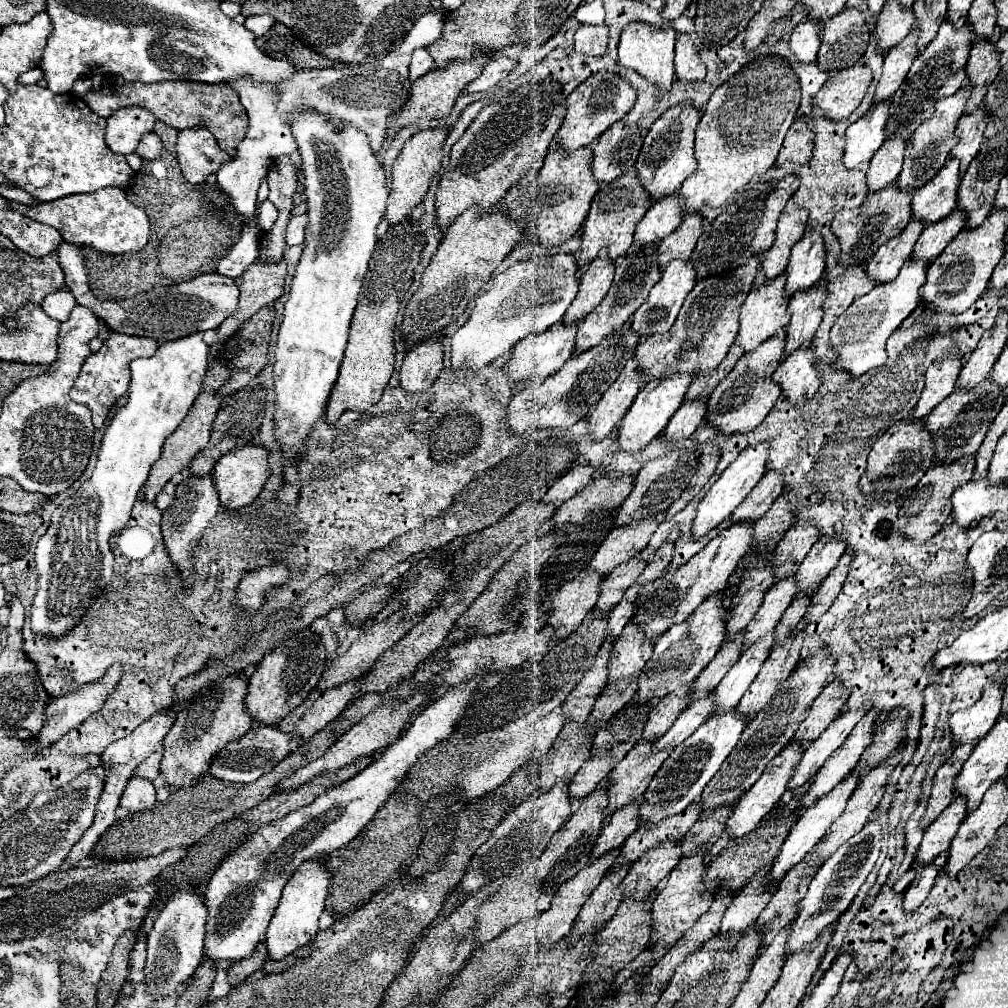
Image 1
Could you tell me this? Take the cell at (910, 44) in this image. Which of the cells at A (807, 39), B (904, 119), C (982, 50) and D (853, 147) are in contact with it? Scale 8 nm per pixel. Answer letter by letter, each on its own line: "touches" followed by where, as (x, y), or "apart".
A: apart
B: touches (906, 75)
C: apart
D: touches (882, 100)

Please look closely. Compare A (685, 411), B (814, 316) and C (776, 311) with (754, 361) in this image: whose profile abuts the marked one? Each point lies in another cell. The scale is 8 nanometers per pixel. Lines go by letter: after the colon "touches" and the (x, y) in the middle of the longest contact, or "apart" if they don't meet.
A: touches (706, 409)
B: touches (786, 341)
C: touches (764, 341)

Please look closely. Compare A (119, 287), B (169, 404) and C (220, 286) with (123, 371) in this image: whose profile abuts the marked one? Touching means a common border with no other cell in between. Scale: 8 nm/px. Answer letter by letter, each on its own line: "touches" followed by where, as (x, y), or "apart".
A: apart
B: touches (135, 359)
C: touches (135, 335)

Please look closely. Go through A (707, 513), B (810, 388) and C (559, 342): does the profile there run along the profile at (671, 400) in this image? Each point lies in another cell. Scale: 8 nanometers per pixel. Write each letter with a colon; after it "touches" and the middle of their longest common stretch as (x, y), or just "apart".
A: apart
B: apart
C: apart

